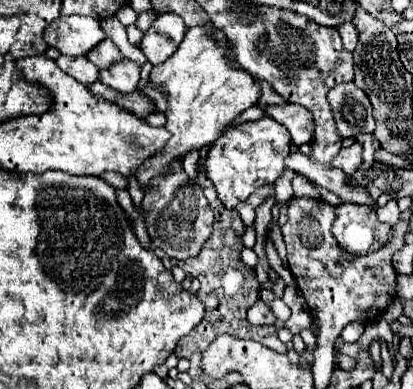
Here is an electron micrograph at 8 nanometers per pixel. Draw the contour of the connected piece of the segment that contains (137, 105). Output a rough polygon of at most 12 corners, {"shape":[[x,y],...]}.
{"shape":[[101,82],[87,86],[91,94],[145,118],[153,106],[141,92],[121,94]]}

